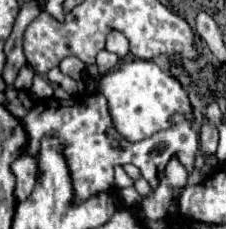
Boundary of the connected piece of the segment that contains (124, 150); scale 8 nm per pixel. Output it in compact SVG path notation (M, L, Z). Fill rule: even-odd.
M88 92L88 94L76 94L68 100L58 100L58 98L48 98L42 100L30 110L30 114L22 120L24 128L28 130L28 146L24 152L38 156L40 150L40 138L42 134L58 136L60 142L66 144L66 156L68 156L68 166L72 170L72 180L74 180L74 190L76 190L76 200L82 202L90 194L110 190L114 182L114 168L116 166L126 166L134 164L144 180L150 184L152 192L158 188L158 182L166 178L166 166L172 158L178 158L186 172L190 174L194 170L194 160L198 154L198 132L194 128L194 118L174 114L170 118L172 126L168 130L156 132L150 138L144 138L142 142L126 142L114 128L114 122L110 118L108 102L106 98L98 92Z

